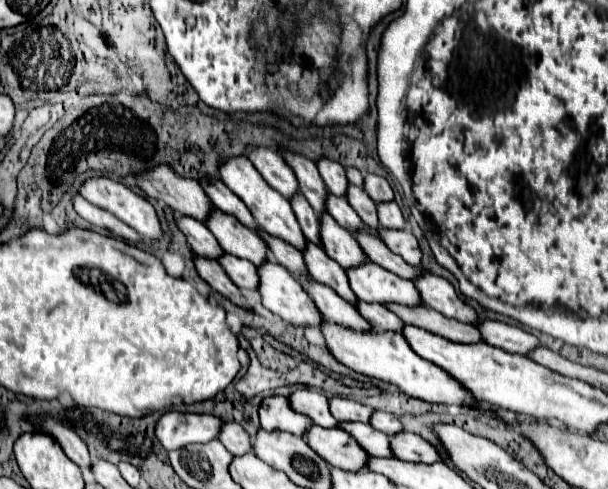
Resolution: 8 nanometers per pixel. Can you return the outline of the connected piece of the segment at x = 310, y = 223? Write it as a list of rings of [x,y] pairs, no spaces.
[[[296,193],[292,199],[290,199],[290,205],[294,209],[294,215],[300,223],[300,229],[304,233],[306,239],[310,239],[312,243],[320,243],[318,239],[318,213],[312,211],[310,203],[304,199],[304,195]]]

